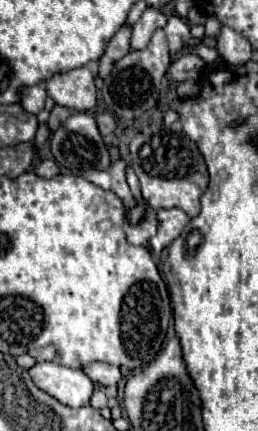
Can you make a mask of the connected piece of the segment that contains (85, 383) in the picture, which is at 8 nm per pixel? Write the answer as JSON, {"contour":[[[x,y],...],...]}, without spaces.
{"contour":[[[37,362],[29,370],[29,374],[43,392],[51,394],[67,406],[81,408],[89,404],[89,398],[93,394],[93,382],[83,370],[73,370],[53,362]]]}

